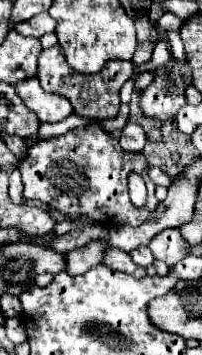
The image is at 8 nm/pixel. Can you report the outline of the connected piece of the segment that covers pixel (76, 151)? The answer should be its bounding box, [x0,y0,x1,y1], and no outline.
[20,125,158,227]

